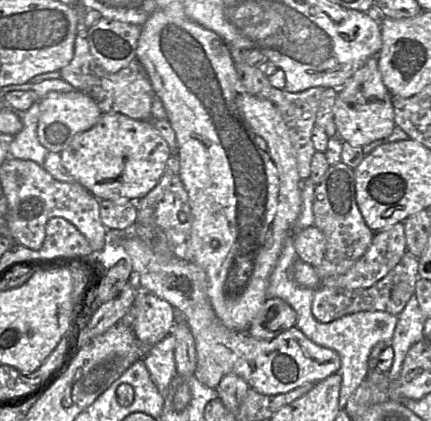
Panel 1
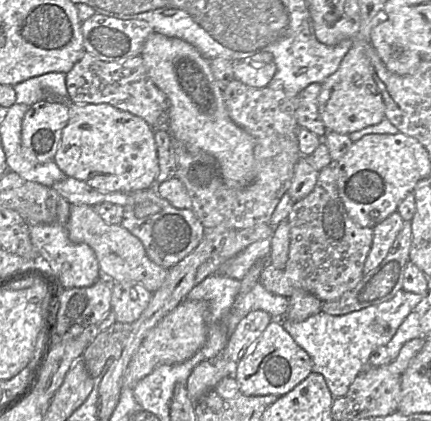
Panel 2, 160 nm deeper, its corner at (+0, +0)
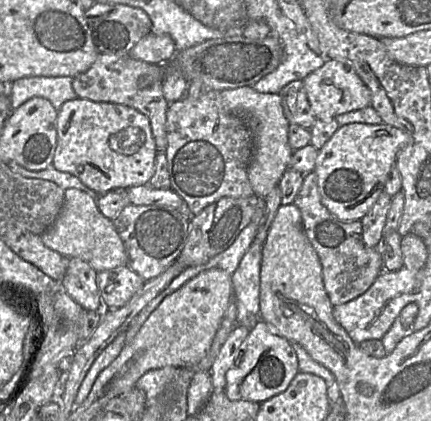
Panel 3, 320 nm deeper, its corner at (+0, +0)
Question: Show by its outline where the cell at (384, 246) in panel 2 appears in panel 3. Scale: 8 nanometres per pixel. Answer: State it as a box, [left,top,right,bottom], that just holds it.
[361,189,391,248]

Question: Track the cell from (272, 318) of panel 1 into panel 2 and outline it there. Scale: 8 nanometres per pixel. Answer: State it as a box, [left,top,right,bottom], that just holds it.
[222,311,273,362]

